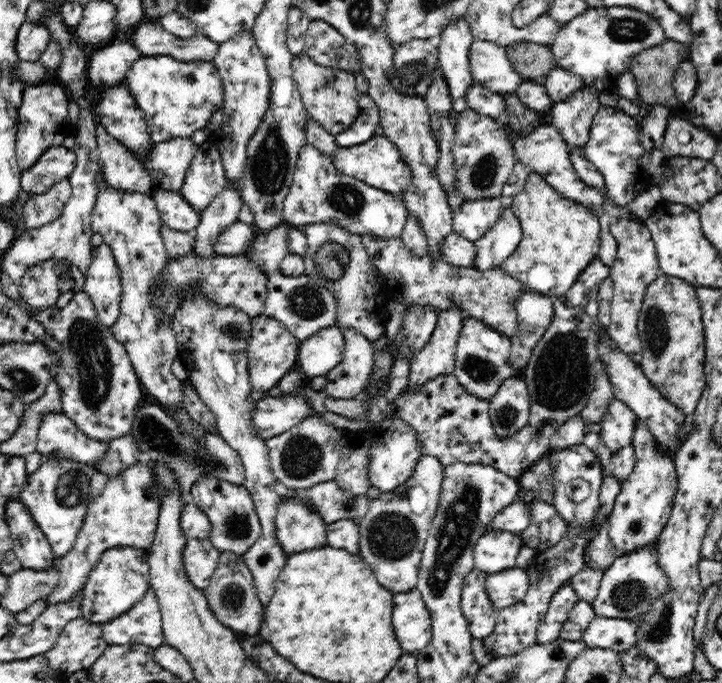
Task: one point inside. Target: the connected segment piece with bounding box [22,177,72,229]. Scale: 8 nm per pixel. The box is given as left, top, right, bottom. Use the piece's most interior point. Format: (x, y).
(39, 210)

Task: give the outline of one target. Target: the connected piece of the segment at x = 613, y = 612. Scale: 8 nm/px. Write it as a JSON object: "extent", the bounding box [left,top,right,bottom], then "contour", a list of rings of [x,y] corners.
{"extent":[591,545,668,620],"contour":[[[646,545],[614,559],[604,570],[598,594],[591,605],[600,616],[634,620],[644,615],[658,596],[666,594],[668,580],[662,567],[658,566],[656,545]]]}

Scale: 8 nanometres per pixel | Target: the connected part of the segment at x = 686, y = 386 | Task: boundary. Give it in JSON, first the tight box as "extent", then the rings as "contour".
{"extent":[638,273,706,418],"contour":[[[660,273],[646,287],[642,306],[638,314],[638,331],[641,340],[641,369],[648,380],[661,392],[661,395],[676,408],[680,409],[687,418],[691,418],[696,405],[701,399],[706,384],[705,365],[705,331],[700,301],[696,297],[696,288],[681,278]]]}

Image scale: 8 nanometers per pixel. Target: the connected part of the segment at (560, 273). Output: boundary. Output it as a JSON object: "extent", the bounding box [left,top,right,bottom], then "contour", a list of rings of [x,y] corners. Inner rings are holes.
{"extent":[501,173,600,298],"contour":[[[530,173],[522,192],[507,201],[522,225],[522,240],[517,250],[501,265],[508,274],[522,281],[525,288],[555,298],[577,281],[580,273],[598,256],[600,224],[598,216],[558,194],[540,174]]]}

